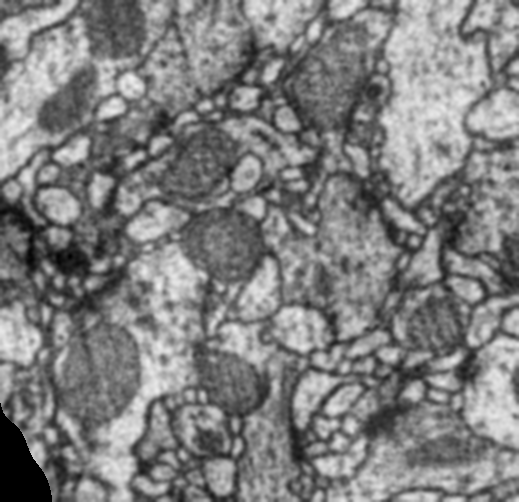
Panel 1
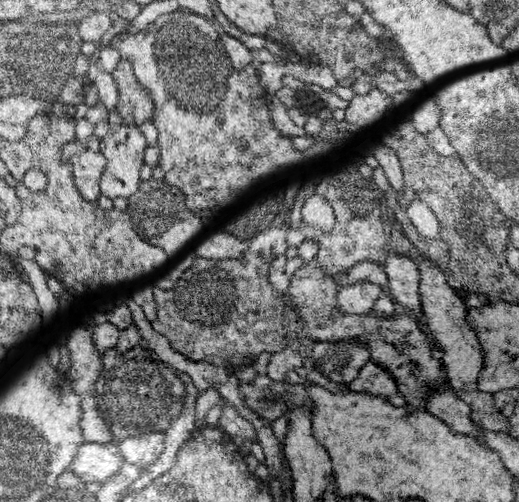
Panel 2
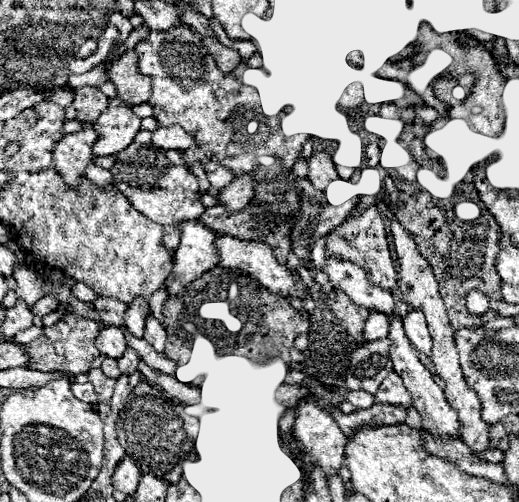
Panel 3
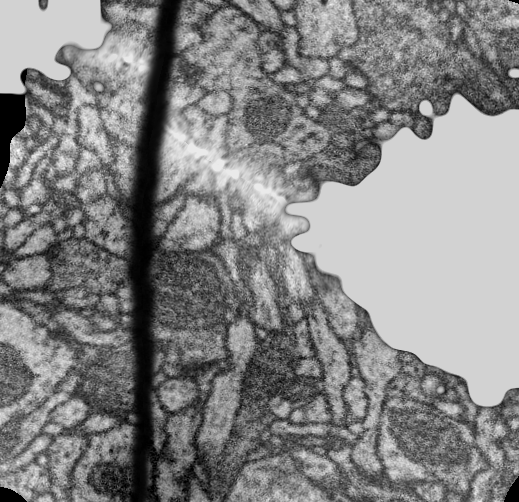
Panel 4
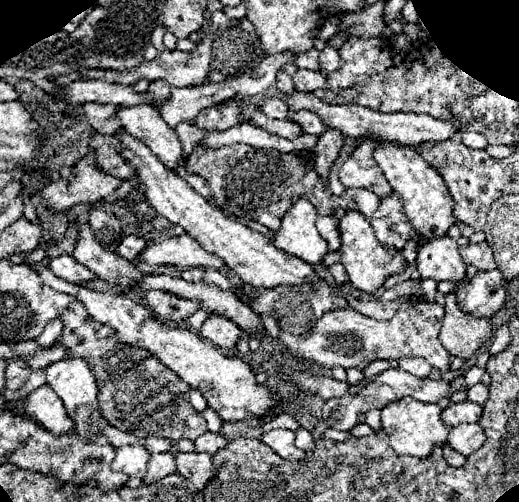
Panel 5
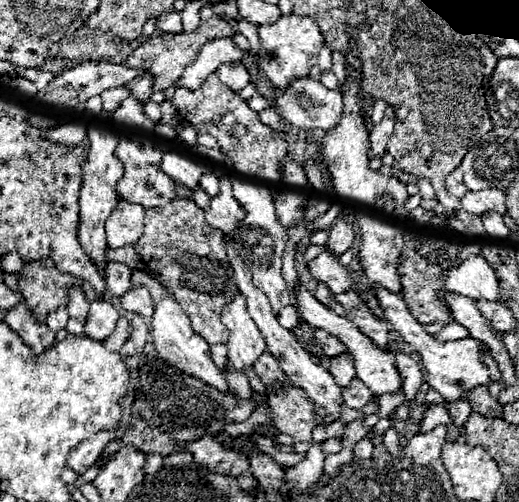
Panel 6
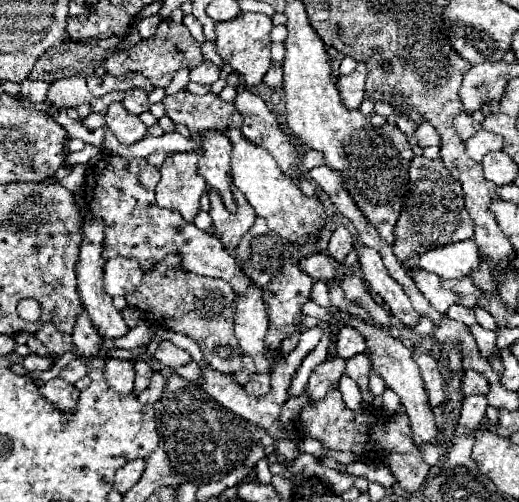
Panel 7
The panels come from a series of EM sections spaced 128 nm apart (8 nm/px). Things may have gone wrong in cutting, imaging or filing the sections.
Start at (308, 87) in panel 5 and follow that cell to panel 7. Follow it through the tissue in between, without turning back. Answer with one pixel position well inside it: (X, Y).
(120, 373)

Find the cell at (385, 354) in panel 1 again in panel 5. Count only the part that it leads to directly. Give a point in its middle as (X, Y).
(329, 57)

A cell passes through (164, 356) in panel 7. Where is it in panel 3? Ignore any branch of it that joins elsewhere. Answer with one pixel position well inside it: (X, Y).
(110, 312)

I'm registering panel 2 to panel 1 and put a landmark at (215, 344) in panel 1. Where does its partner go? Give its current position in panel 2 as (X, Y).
(183, 216)

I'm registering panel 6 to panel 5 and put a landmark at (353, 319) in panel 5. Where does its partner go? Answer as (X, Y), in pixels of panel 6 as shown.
(240, 159)

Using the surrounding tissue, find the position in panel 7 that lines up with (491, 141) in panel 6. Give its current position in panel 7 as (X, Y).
(478, 78)

